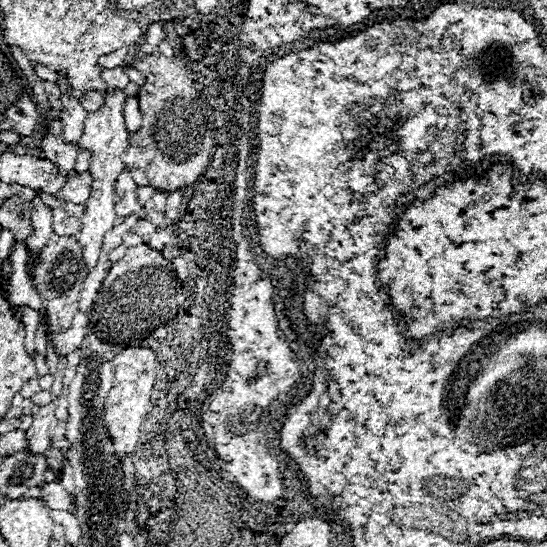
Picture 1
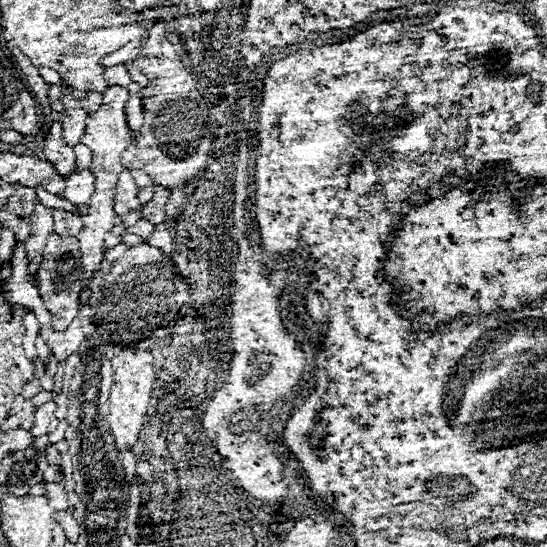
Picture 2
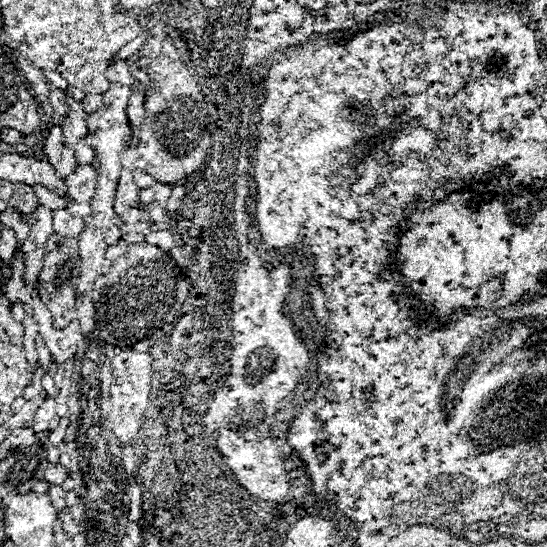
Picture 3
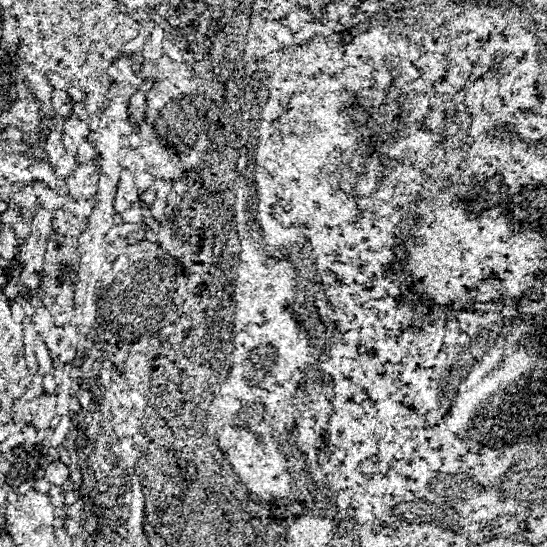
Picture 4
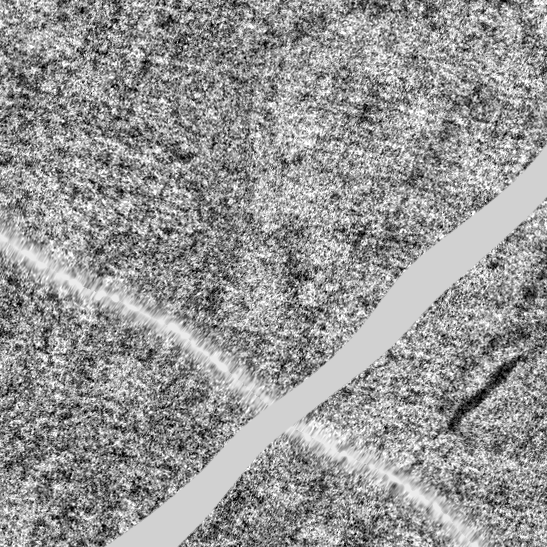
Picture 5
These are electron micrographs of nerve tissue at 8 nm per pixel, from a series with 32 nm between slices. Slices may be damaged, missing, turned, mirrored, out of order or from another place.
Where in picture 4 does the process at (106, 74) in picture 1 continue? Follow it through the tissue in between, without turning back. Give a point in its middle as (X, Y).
(122, 71)

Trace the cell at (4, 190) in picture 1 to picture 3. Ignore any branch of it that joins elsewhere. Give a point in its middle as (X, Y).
(1, 189)

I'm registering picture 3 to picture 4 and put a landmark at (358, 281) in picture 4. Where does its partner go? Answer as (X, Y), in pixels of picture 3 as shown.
(358, 281)

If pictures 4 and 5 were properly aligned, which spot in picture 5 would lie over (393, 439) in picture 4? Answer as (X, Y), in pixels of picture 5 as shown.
(395, 444)

